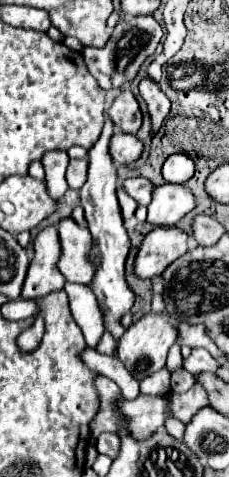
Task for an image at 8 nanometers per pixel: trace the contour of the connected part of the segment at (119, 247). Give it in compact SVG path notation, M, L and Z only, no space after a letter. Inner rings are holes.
M107 117L101 137L97 139L95 147L91 147L91 151L89 151L89 177L87 177L85 185L81 187L81 205L85 209L87 227L93 235L93 247L91 247L89 259L95 267L95 279L91 281L89 287L95 293L99 309L103 313L105 331L109 331L113 335L113 339L119 343L119 339L125 331L121 325L121 317L133 307L135 295L129 289L129 285L125 283L125 257L129 253L129 237L123 227L123 219L121 219L121 211L119 211L119 203L117 203L117 195L115 195L117 173L115 173L113 159L109 155L109 139L113 133L115 133L113 121Z

